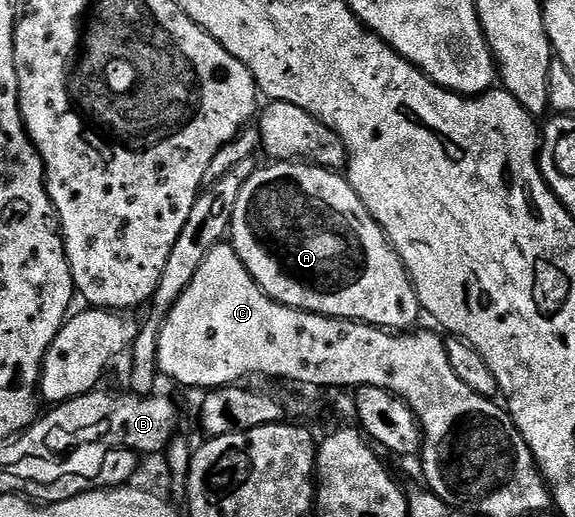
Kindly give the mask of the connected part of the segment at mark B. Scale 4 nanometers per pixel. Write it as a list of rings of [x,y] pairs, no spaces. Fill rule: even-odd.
[[[104,388],[90,390],[68,402],[60,402],[42,415],[37,422],[43,442],[68,442],[68,447],[103,442],[110,448],[127,447],[140,455],[166,450],[179,429],[179,410],[167,398],[140,396],[134,392],[110,394]]]

